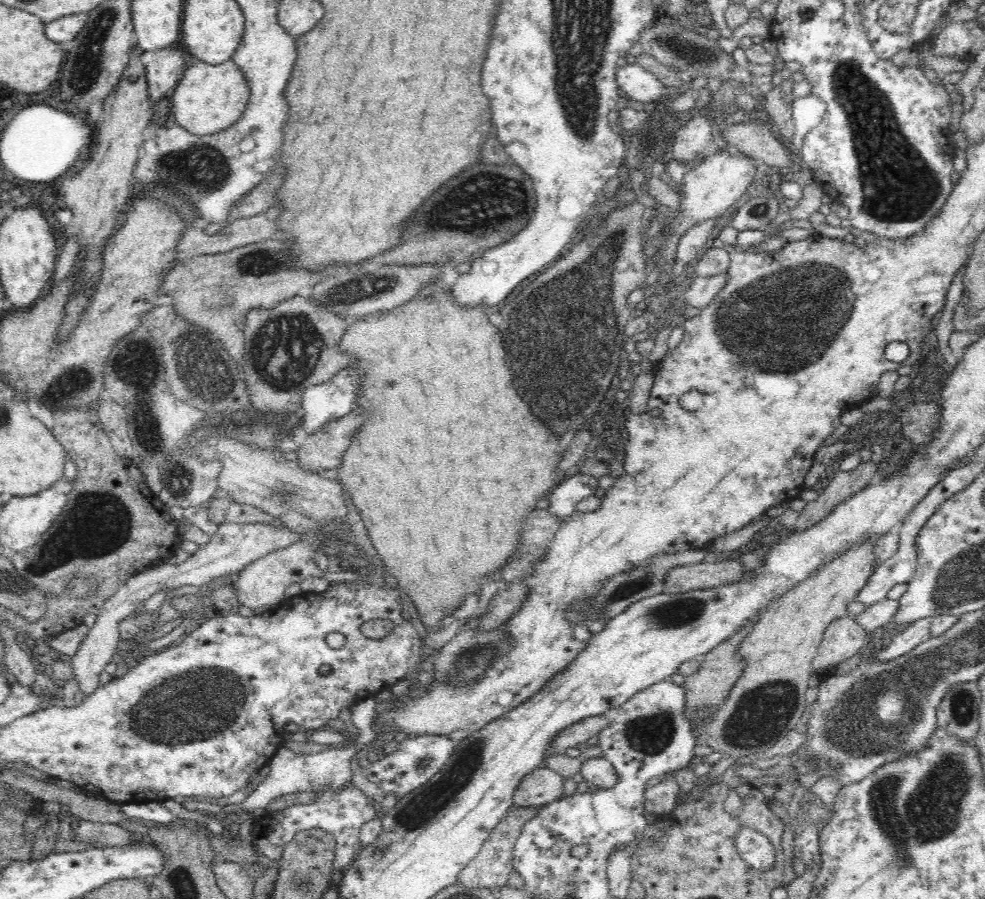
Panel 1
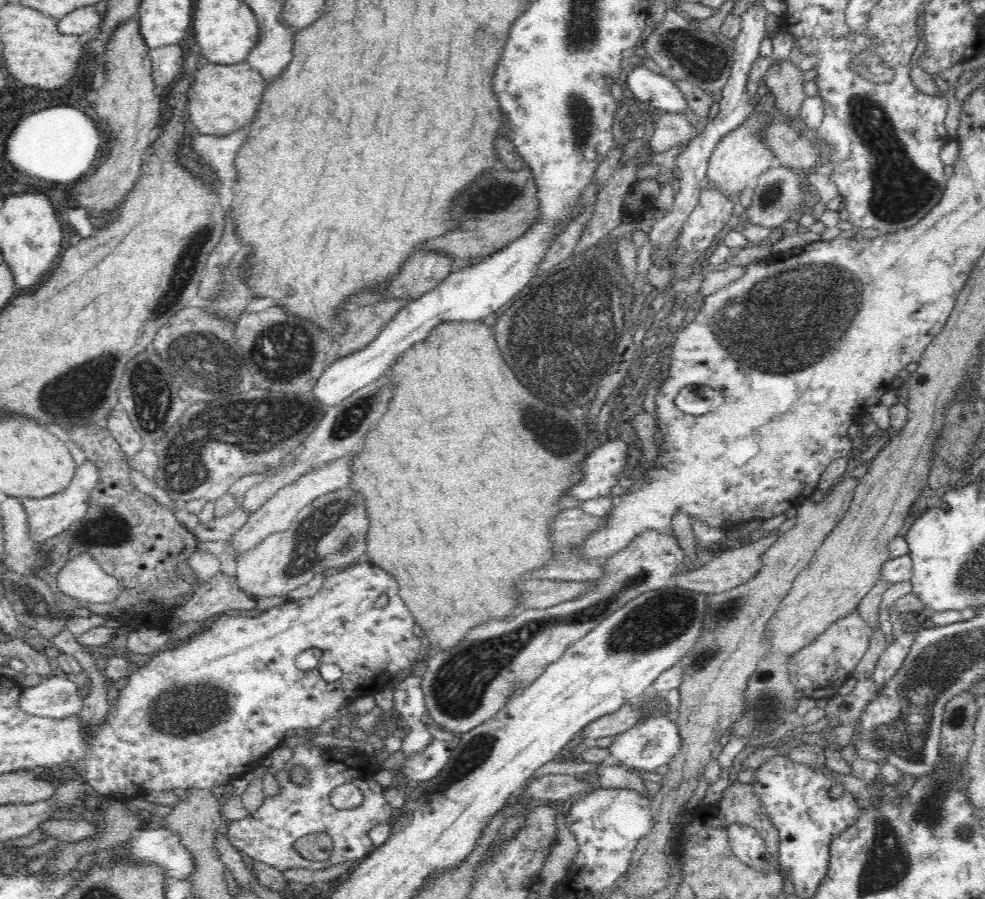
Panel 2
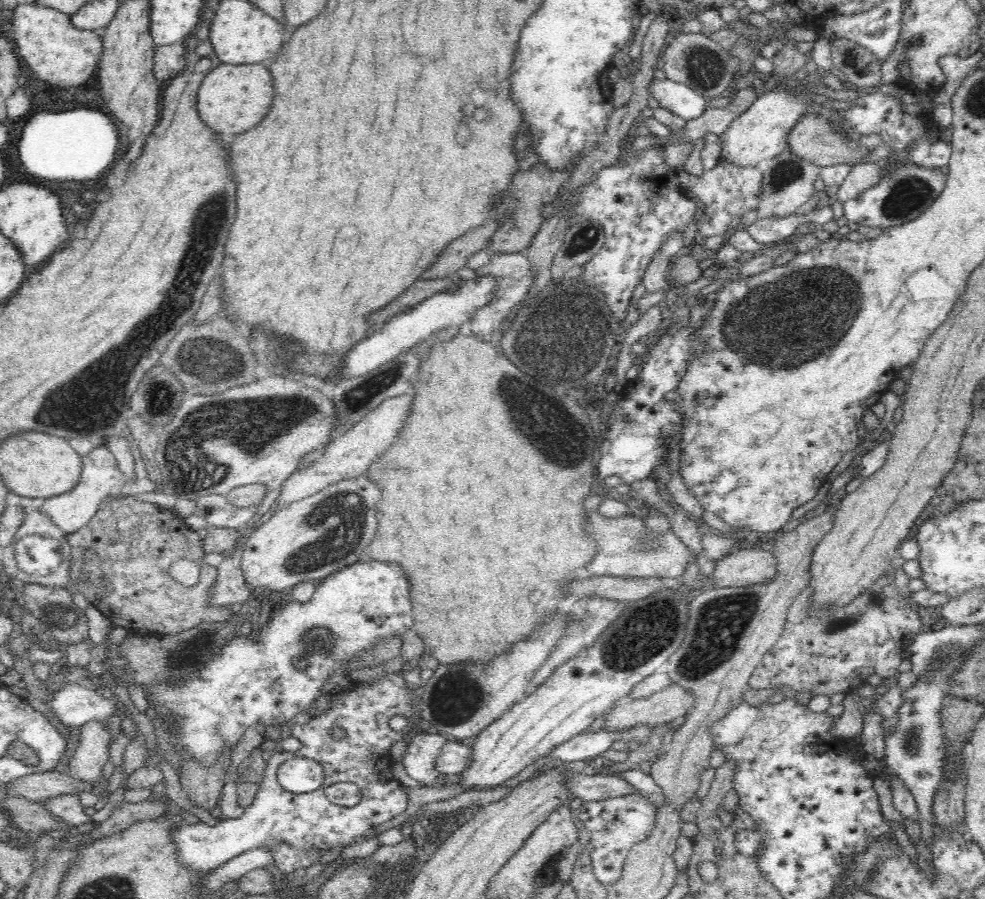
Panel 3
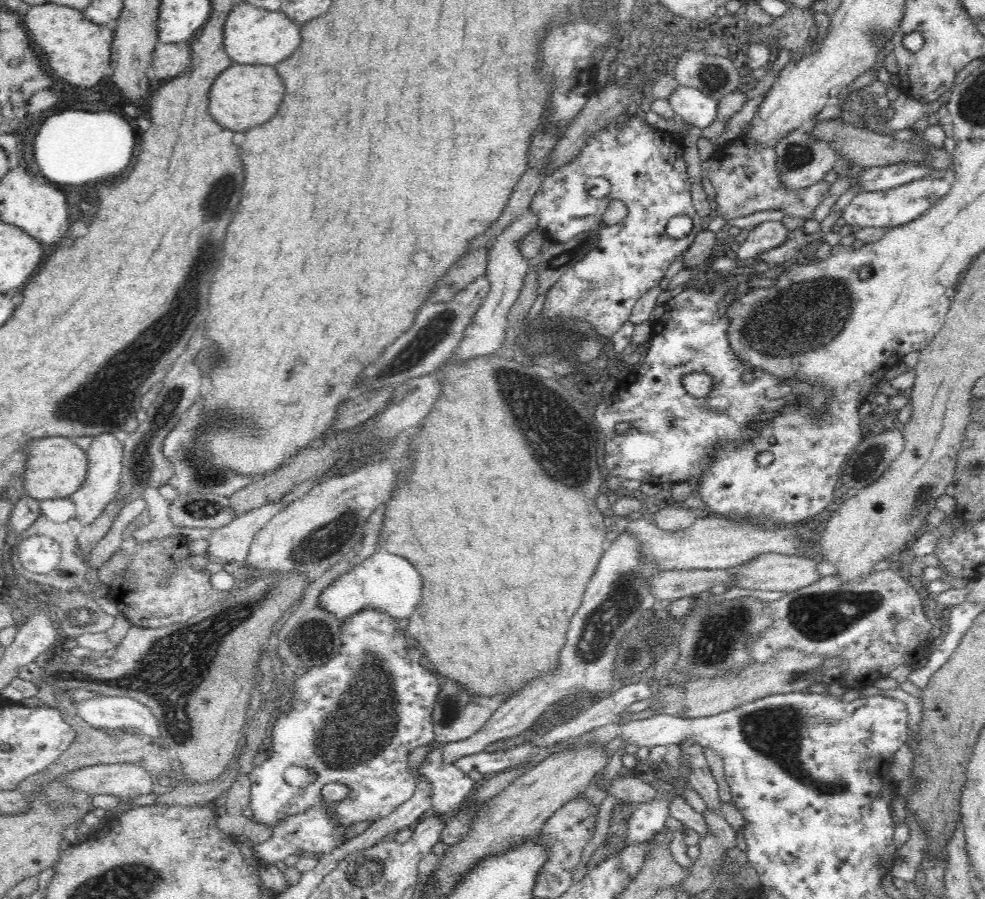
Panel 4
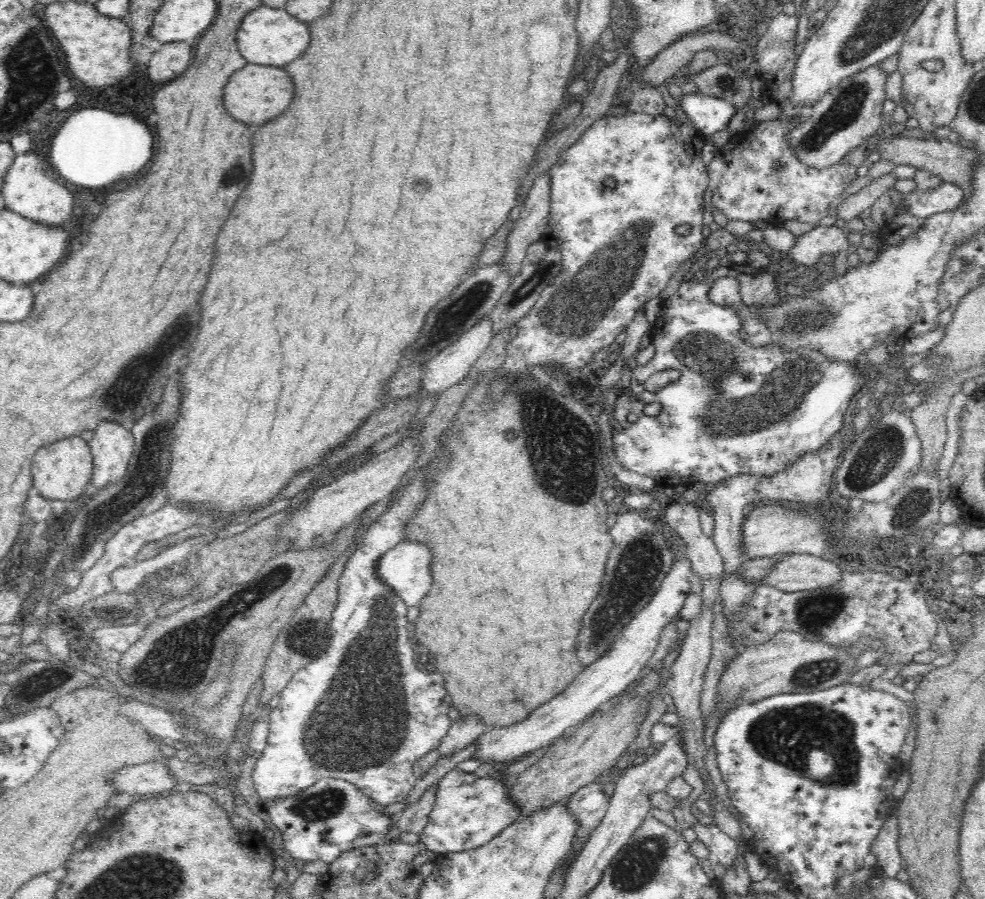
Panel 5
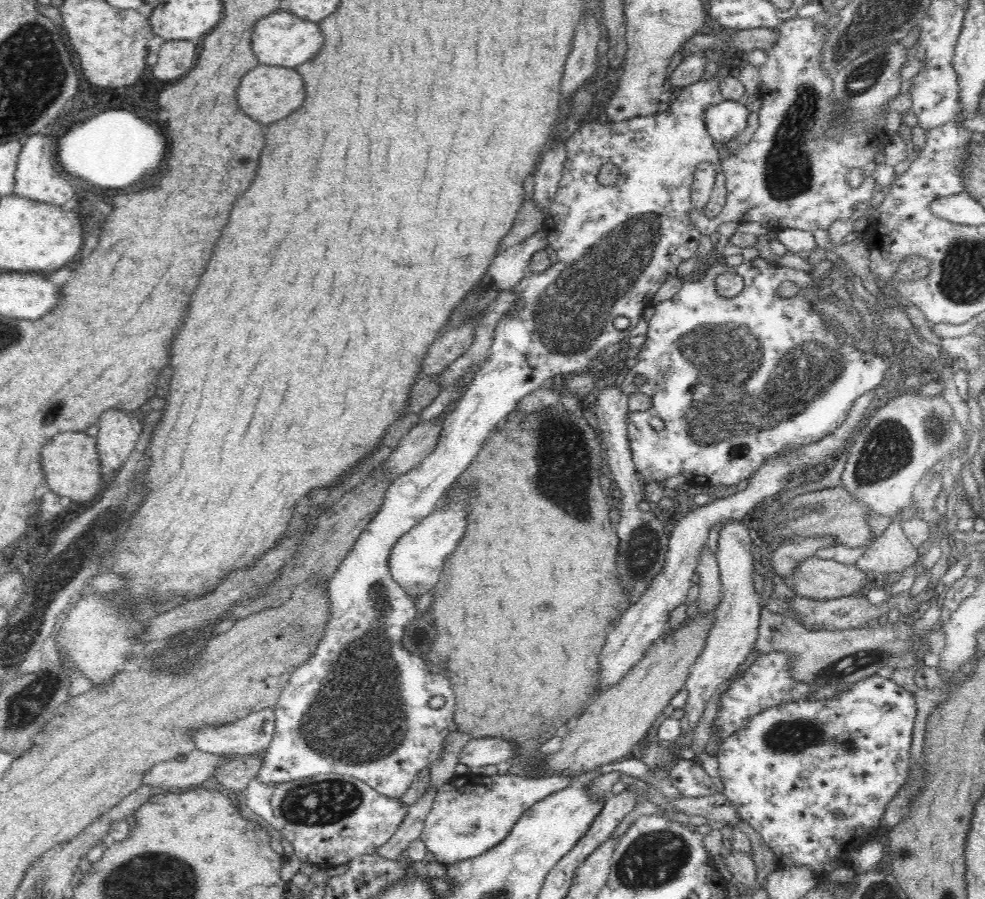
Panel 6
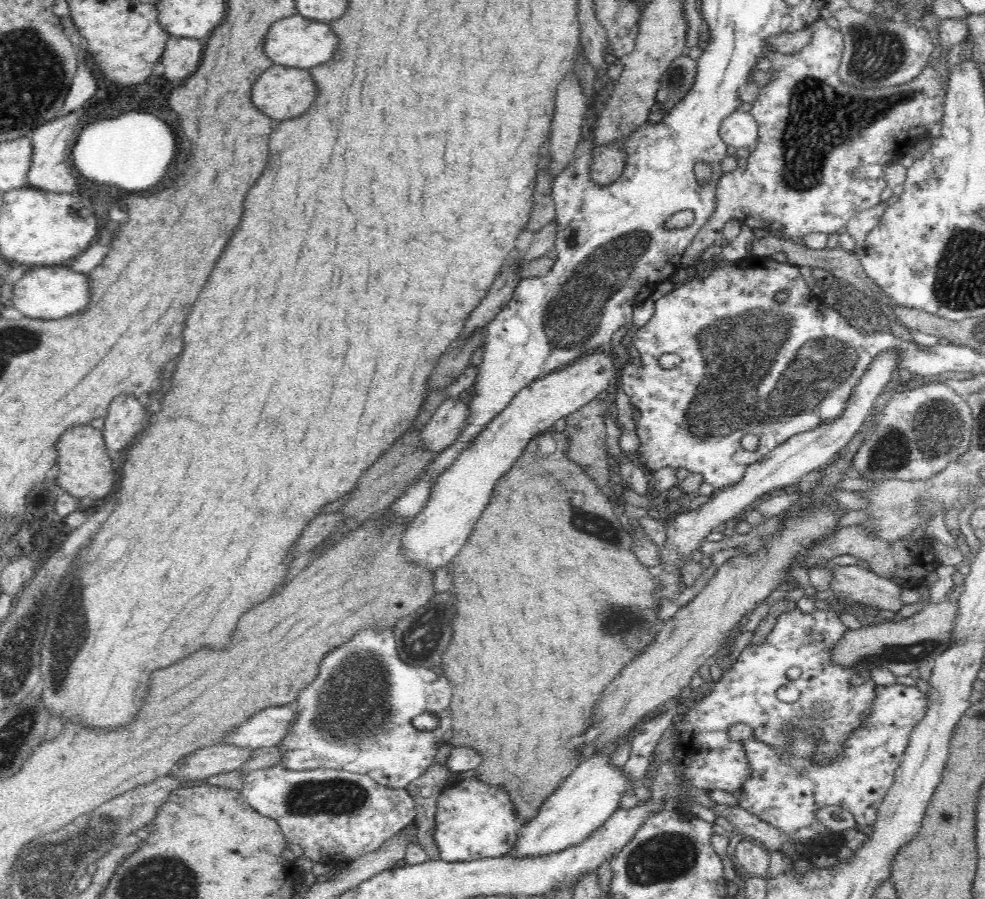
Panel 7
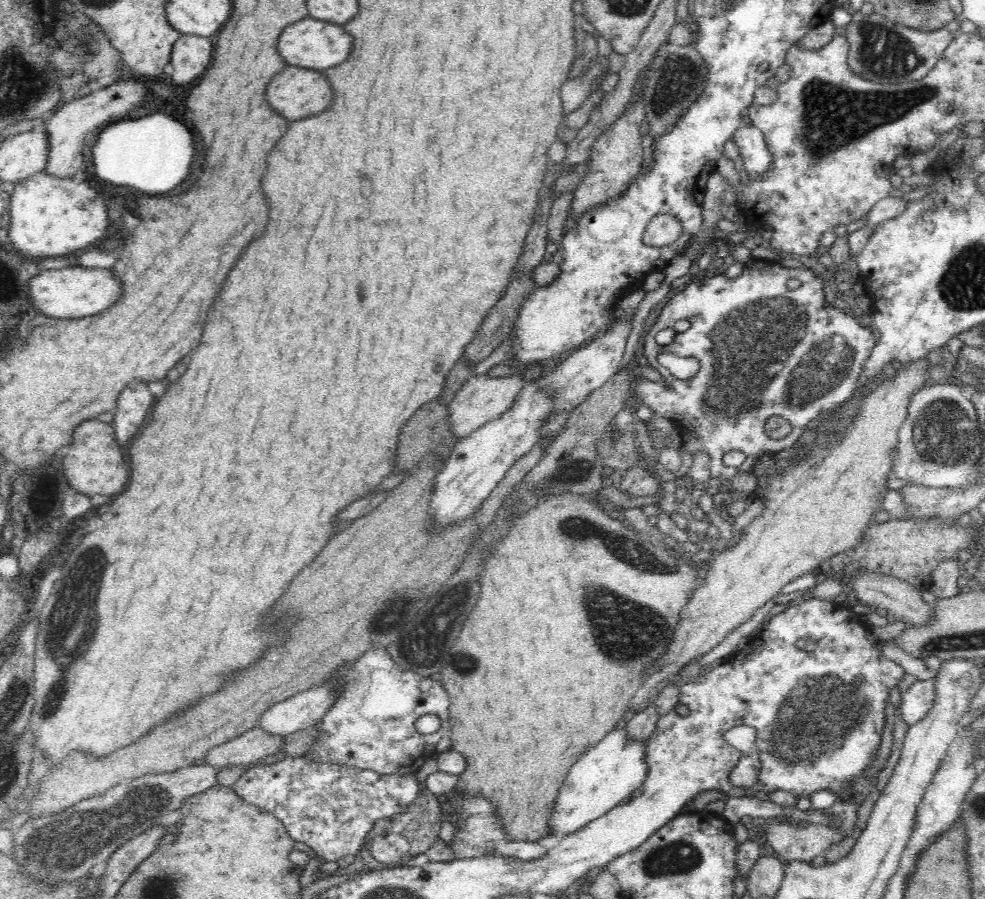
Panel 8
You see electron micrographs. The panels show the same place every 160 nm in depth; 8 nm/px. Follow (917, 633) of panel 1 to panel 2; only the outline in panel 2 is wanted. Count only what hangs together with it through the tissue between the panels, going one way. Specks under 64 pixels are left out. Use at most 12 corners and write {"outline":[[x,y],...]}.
{"outline":[[916,631],[903,633],[879,656],[871,676],[877,693],[900,670]]}

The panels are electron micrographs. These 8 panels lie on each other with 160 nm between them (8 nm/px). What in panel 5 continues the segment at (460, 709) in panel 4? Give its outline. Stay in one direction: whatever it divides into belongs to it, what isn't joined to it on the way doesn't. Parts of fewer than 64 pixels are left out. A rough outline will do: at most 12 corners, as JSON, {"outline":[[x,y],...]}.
{"outline":[[460,715],[437,748],[447,757],[486,731],[478,715]]}

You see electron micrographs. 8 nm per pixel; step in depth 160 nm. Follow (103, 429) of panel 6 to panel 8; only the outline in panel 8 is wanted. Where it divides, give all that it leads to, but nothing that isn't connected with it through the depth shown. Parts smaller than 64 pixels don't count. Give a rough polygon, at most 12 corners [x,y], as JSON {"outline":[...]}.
{"outline":[[136,380],[122,390],[111,422],[120,446],[144,424],[154,398]]}

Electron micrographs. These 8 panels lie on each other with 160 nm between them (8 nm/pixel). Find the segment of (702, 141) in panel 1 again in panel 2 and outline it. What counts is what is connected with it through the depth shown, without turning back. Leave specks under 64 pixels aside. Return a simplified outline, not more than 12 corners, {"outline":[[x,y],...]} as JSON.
{"outline":[[663,112],[649,150],[682,146],[698,135],[684,113]]}

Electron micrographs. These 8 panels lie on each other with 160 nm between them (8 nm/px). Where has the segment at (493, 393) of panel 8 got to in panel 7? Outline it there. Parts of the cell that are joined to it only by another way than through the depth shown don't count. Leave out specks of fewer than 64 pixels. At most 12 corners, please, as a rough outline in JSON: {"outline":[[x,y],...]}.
{"outline":[[446,399],[420,432],[422,449],[446,450],[464,432],[470,402]]}

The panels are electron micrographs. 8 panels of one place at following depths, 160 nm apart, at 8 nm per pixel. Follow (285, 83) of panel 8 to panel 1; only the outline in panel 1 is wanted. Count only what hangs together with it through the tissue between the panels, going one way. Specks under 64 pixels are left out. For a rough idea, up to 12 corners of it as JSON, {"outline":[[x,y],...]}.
{"outline":[[233,60],[197,61],[168,95],[176,124],[198,136],[246,110]]}

